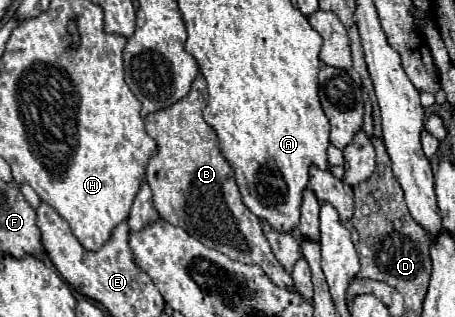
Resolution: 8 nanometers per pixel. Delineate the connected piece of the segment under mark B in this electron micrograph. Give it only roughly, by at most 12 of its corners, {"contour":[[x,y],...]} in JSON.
{"contour":[[206,80],[144,118],[154,208],[236,262],[290,274],[202,118]]}

